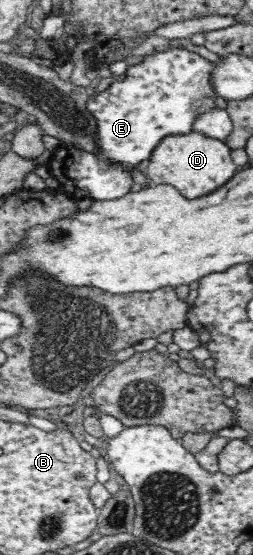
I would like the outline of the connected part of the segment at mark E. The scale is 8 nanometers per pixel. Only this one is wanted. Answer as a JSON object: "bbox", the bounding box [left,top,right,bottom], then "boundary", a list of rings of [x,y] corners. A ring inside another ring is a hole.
{"bbox":[46,48,217,201],"boundary":[[[158,48],[142,64],[130,67],[101,93],[91,96],[86,110],[96,123],[96,150],[89,152],[79,144],[59,143],[46,162],[50,175],[59,182],[59,191],[74,201],[113,201],[131,193],[133,169],[152,156],[156,145],[165,136],[190,132],[198,113],[215,108],[211,97],[217,94],[208,80],[211,70],[210,61],[200,57],[199,52]]]}

